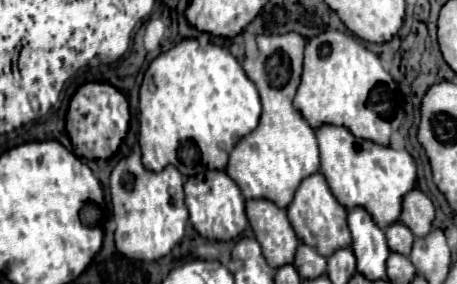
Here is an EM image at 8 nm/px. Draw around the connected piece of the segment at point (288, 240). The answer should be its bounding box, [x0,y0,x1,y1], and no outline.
[246,200,298,268]

